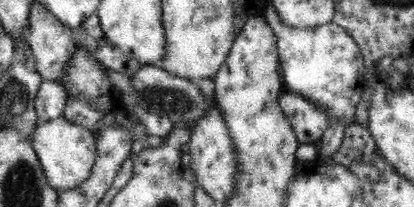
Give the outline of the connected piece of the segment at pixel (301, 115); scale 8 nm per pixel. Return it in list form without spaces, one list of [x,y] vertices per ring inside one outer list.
[[[284,91],[279,98],[279,105],[290,121],[300,145],[318,142],[331,125],[324,111],[297,93]]]

